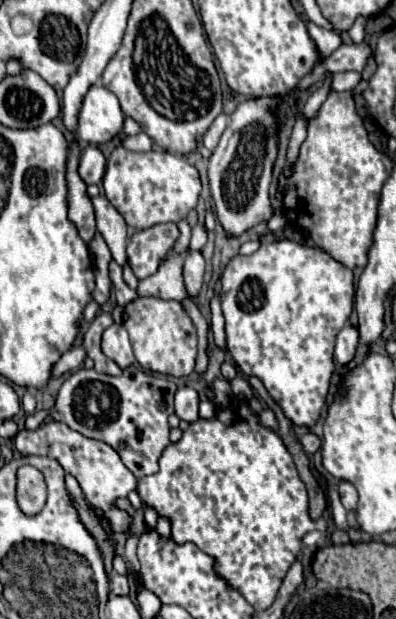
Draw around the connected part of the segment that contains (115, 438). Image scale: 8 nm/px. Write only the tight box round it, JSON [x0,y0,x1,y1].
[55,366,175,476]

